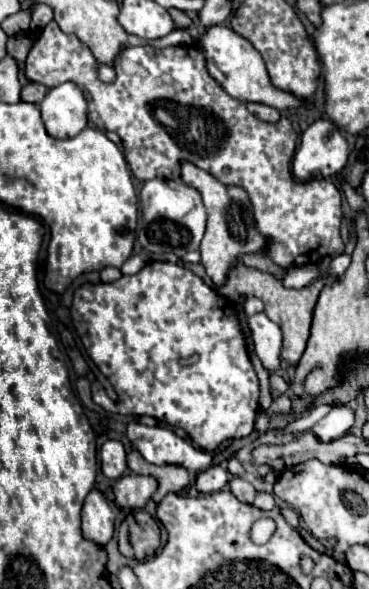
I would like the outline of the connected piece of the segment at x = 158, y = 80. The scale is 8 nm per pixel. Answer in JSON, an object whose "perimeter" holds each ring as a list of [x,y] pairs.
{"perimeter":[[[52,20],[50,24],[46,24],[46,26],[38,32],[38,40],[34,42],[34,48],[30,50],[30,54],[28,54],[28,58],[26,58],[26,64],[24,64],[24,72],[26,72],[26,76],[28,76],[32,82],[44,84],[46,88],[54,88],[54,86],[58,86],[58,84],[62,84],[62,82],[68,80],[68,82],[74,82],[74,84],[82,90],[82,94],[84,94],[84,98],[86,98],[86,102],[88,102],[90,120],[94,122],[96,128],[100,128],[100,130],[112,130],[112,132],[116,132],[116,134],[120,136],[122,146],[124,146],[126,162],[128,162],[132,174],[134,174],[138,180],[152,180],[152,178],[180,180],[180,166],[182,166],[182,162],[190,162],[190,164],[194,164],[194,166],[206,170],[208,174],[212,174],[216,180],[220,180],[220,182],[226,184],[226,186],[240,186],[240,188],[244,188],[244,190],[248,192],[248,196],[250,196],[250,202],[252,202],[252,210],[254,210],[254,220],[256,220],[258,232],[266,238],[266,246],[264,246],[262,252],[264,252],[274,264],[278,264],[280,268],[284,268],[284,270],[294,270],[294,268],[300,268],[300,266],[304,266],[304,264],[318,264],[318,262],[320,262],[322,258],[326,258],[326,256],[344,254],[344,242],[342,242],[342,238],[340,238],[342,194],[340,194],[340,190],[336,188],[335,183],[328,178],[313,178],[310,182],[298,182],[298,180],[292,176],[290,162],[292,162],[292,156],[294,156],[294,150],[296,150],[296,140],[298,140],[298,136],[296,136],[296,132],[292,130],[292,124],[288,118],[281,117],[280,120],[274,122],[274,124],[256,120],[256,118],[248,112],[248,108],[246,108],[244,102],[240,102],[240,100],[228,96],[228,94],[208,76],[208,72],[206,72],[206,62],[204,62],[204,54],[202,54],[202,50],[200,50],[198,46],[194,46],[194,44],[190,44],[190,46],[168,46],[168,48],[154,48],[154,46],[150,46],[150,44],[146,44],[146,46],[130,46],[130,48],[124,48],[124,50],[118,54],[118,58],[116,58],[116,62],[114,62],[114,70],[116,70],[116,82],[114,82],[114,84],[102,82],[102,80],[98,78],[98,62],[94,60],[90,48],[88,48],[86,44],[82,44],[74,34],[64,34],[64,32],[60,30],[60,26],[58,26],[54,20]]]}

